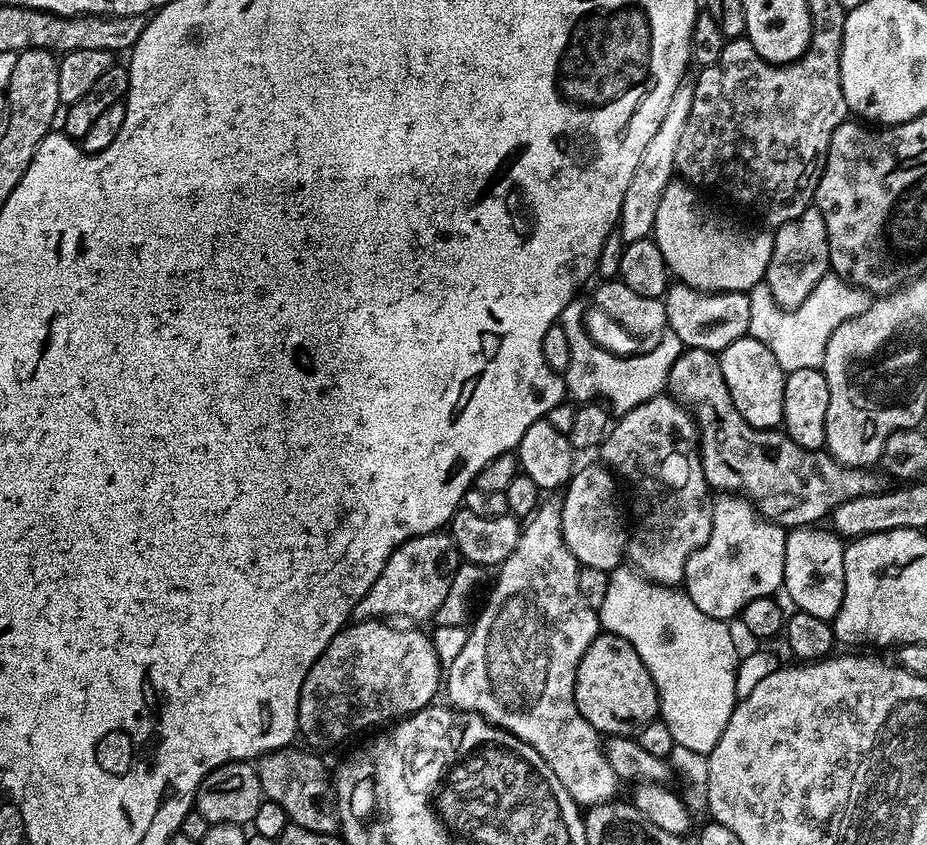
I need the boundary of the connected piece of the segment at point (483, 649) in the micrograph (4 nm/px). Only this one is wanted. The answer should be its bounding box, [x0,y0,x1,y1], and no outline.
[446,503,618,809]

